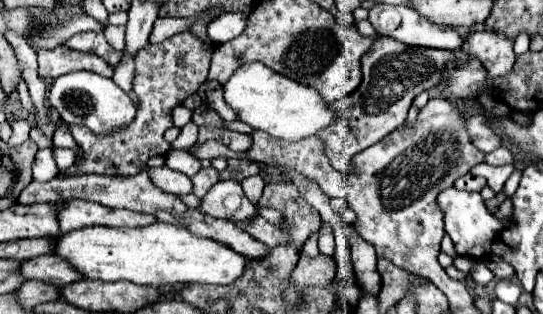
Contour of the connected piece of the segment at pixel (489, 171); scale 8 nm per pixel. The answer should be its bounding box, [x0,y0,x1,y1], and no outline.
[471,164,513,192]

